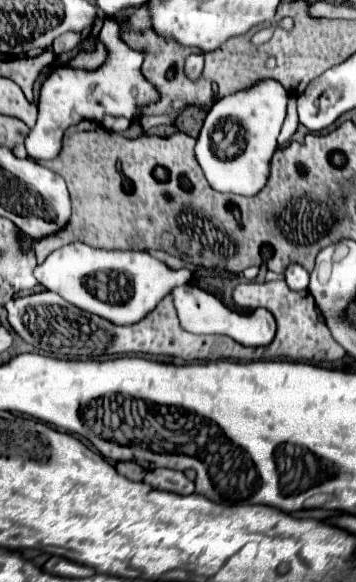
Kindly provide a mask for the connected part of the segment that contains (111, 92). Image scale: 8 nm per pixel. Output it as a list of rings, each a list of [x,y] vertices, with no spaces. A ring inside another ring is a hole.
[[[106,18],[100,40],[106,44],[110,56],[106,64],[94,72],[88,70],[72,70],[72,68],[54,68],[48,78],[42,82],[40,96],[38,96],[38,122],[26,136],[26,150],[30,158],[50,160],[60,152],[60,140],[68,126],[74,126],[82,120],[96,120],[100,122],[104,114],[126,116],[132,120],[138,114],[138,104],[146,104],[156,100],[156,92],[148,82],[142,80],[140,66],[144,62],[142,50],[128,48],[119,37],[119,26],[115,19]],[[114,70],[114,76],[112,76]]]

